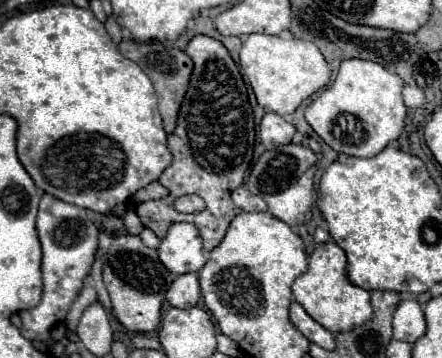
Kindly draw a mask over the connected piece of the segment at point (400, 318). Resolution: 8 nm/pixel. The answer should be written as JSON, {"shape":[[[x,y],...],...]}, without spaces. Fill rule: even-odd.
{"shape":[[[402,300],[392,318],[394,338],[402,342],[416,342],[426,332],[424,312],[416,300]]]}

